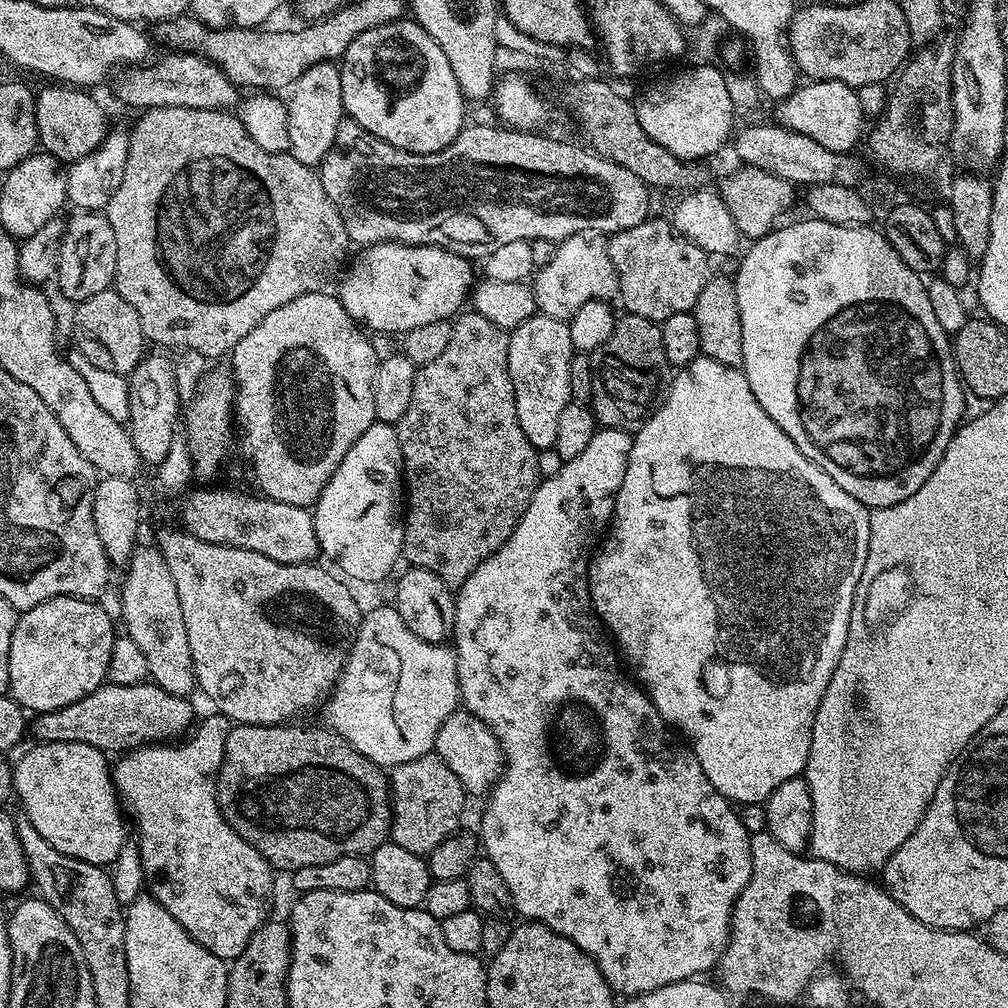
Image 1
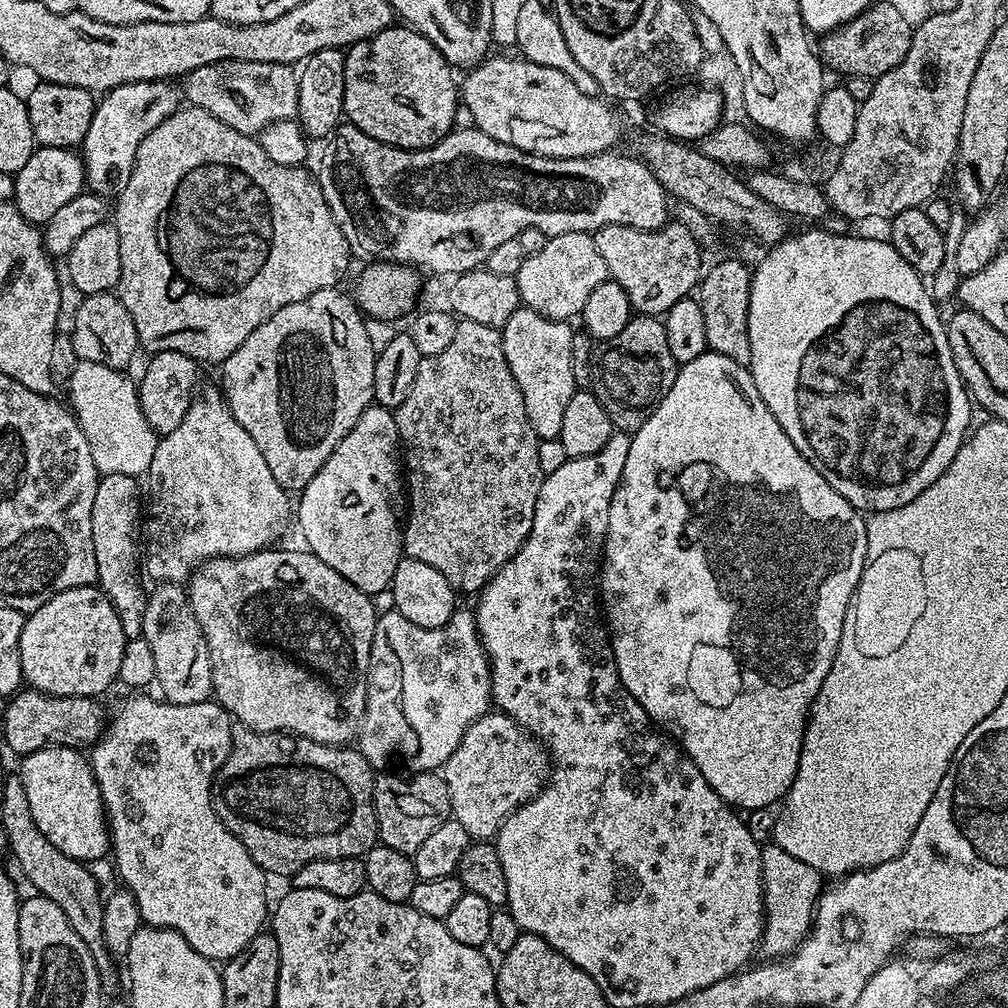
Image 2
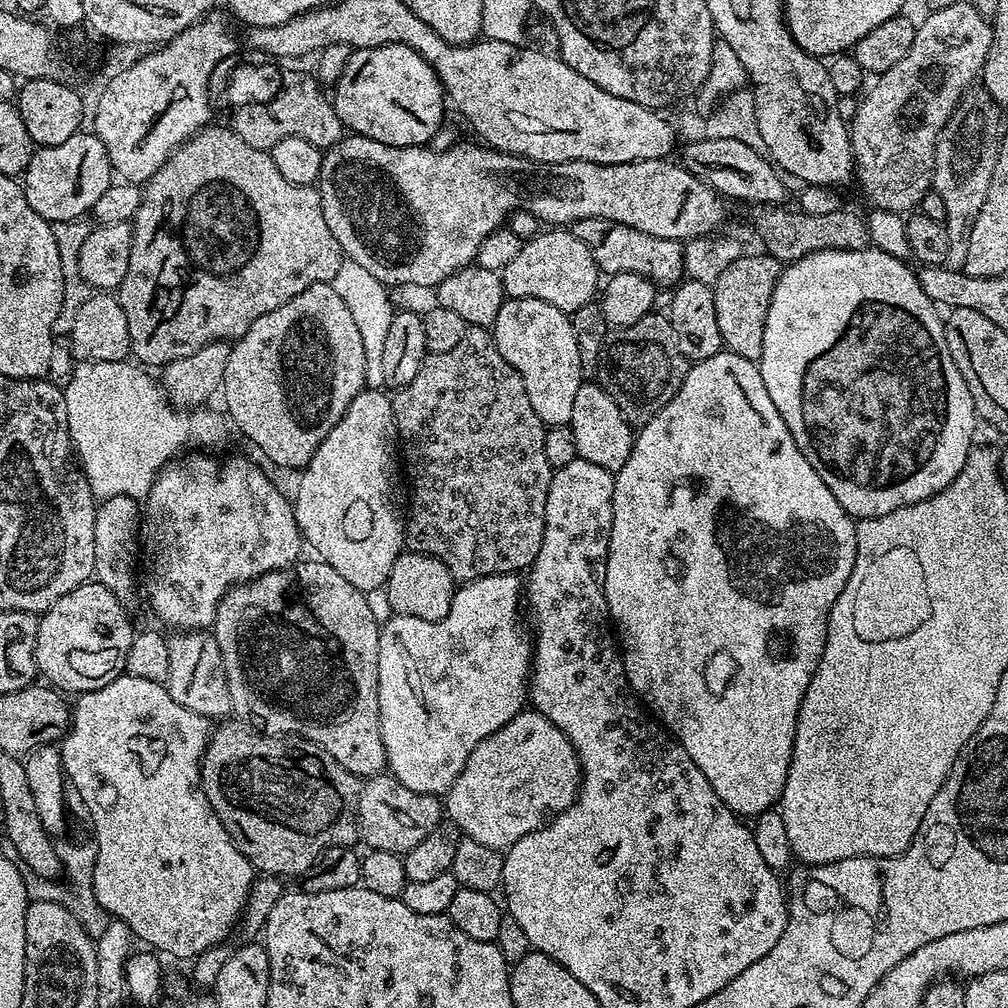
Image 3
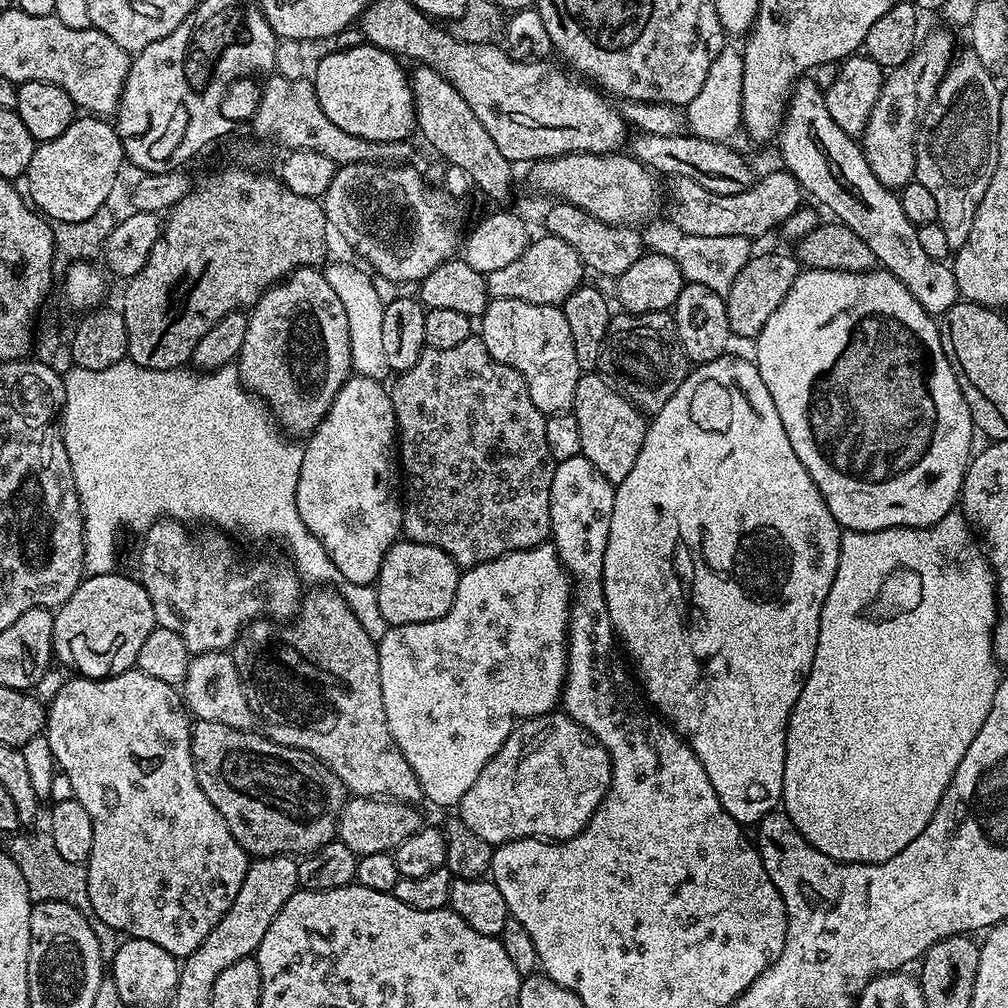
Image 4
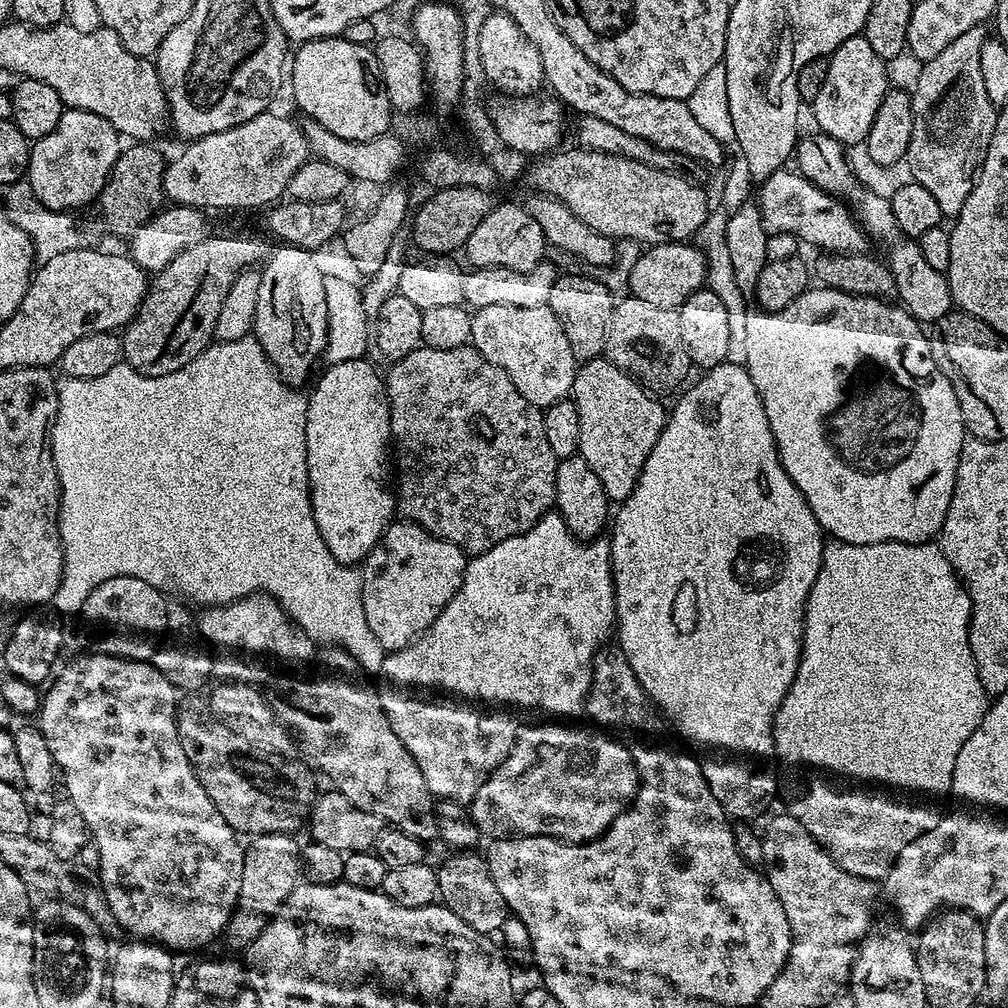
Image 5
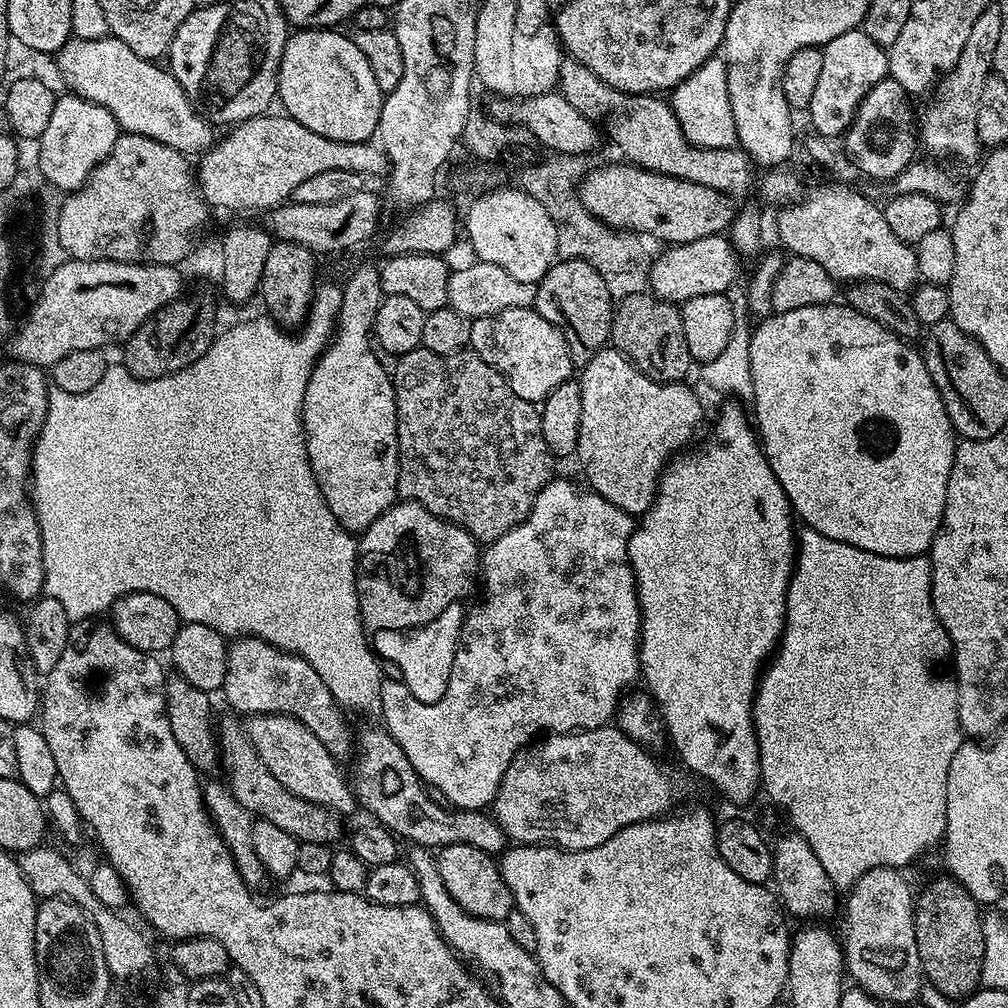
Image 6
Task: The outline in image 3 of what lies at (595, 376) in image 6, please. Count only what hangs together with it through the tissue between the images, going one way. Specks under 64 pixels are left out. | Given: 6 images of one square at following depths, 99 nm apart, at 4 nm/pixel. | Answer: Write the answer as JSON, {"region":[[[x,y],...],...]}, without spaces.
{"region":[[[585,382],[581,384],[577,396],[574,398],[574,414],[570,425],[574,434],[574,446],[579,459],[586,462],[594,462],[594,466],[602,466],[607,472],[617,473],[626,466],[626,458],[632,453],[632,441],[634,439],[633,425],[614,406],[614,398],[606,394],[599,383]]]}

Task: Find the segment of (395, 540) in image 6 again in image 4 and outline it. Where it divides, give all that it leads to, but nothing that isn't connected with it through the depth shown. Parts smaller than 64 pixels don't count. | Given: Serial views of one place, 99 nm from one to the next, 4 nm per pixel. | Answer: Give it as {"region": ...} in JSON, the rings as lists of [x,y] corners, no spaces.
{"region":[[[407,538],[397,539],[382,558],[375,590],[378,610],[387,624],[421,624],[442,618],[456,597],[461,569],[438,546],[419,544]]]}

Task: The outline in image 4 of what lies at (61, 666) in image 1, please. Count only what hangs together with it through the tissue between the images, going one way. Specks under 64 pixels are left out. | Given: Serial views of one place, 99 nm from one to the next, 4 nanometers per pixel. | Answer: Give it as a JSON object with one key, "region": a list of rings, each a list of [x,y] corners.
{"region":[[[113,570],[106,574],[98,574],[97,576],[85,575],[79,586],[74,590],[74,594],[70,594],[70,598],[66,598],[66,602],[55,609],[52,621],[54,622],[54,630],[52,631],[52,654],[57,661],[61,660],[68,668],[73,668],[73,673],[79,674],[81,677],[90,680],[104,680],[108,676],[117,676],[123,672],[130,672],[136,668],[136,659],[138,658],[138,650],[142,650],[146,638],[150,635],[150,630],[158,627],[156,619],[154,618],[154,606],[150,602],[150,594],[146,594],[144,585],[140,583],[139,579],[128,576],[119,576],[119,571]]]}

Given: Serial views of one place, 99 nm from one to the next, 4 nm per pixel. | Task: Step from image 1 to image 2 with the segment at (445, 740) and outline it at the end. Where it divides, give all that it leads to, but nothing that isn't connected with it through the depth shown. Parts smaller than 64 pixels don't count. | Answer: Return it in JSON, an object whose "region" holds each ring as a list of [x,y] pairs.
{"region":[[[490,710],[485,716],[475,720],[466,730],[466,734],[462,734],[462,742],[458,742],[458,748],[445,762],[442,775],[450,790],[451,819],[462,822],[469,837],[488,842],[495,837],[496,831],[511,812],[540,795],[550,779],[550,757],[548,749],[522,725],[514,722],[514,718],[499,710]]]}

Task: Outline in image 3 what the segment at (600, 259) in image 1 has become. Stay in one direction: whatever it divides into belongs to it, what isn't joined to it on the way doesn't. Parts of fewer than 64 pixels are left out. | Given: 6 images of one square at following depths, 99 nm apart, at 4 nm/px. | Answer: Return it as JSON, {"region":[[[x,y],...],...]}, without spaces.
{"region":[[[541,230],[531,240],[521,243],[514,262],[506,266],[504,277],[504,295],[508,298],[542,298],[542,302],[550,302],[550,306],[558,306],[558,310],[569,314],[578,311],[582,306],[593,303],[602,280],[600,267],[594,262],[594,254],[571,230]]]}

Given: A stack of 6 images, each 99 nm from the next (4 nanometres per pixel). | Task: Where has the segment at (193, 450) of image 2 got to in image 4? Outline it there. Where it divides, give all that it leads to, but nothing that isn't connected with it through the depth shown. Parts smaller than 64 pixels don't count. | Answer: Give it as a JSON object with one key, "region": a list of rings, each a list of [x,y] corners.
{"region":[[[161,518],[143,533],[138,579],[154,606],[157,625],[174,630],[186,642],[189,653],[231,649],[253,620],[267,618],[288,622],[300,611],[302,581],[291,563],[256,560],[243,568],[236,564],[232,544],[219,530],[191,536],[179,520]]]}

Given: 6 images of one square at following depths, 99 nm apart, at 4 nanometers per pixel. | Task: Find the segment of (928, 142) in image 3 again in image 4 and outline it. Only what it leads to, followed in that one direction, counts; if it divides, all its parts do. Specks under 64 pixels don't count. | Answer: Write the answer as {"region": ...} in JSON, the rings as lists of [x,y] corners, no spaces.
{"region":[[[939,27],[917,43],[907,62],[885,75],[878,102],[874,102],[874,110],[870,110],[870,118],[864,127],[862,147],[866,162],[870,162],[870,170],[878,182],[893,190],[913,183],[916,174],[916,133],[957,51],[956,40],[948,33],[951,31],[947,27]]]}

